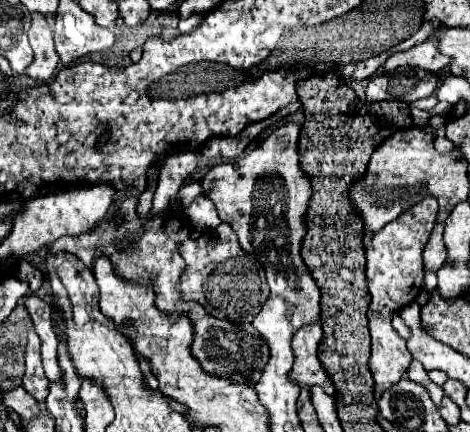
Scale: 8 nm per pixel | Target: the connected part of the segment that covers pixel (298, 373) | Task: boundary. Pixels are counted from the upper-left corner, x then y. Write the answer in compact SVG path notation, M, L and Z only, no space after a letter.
M319 321L311 325L303 325L299 331L293 335L293 355L295 363L289 373L289 377L299 383L299 385L319 385L327 395L335 395L335 387L329 379L329 375L323 371L319 359L317 359L317 343L321 341L321 325Z

